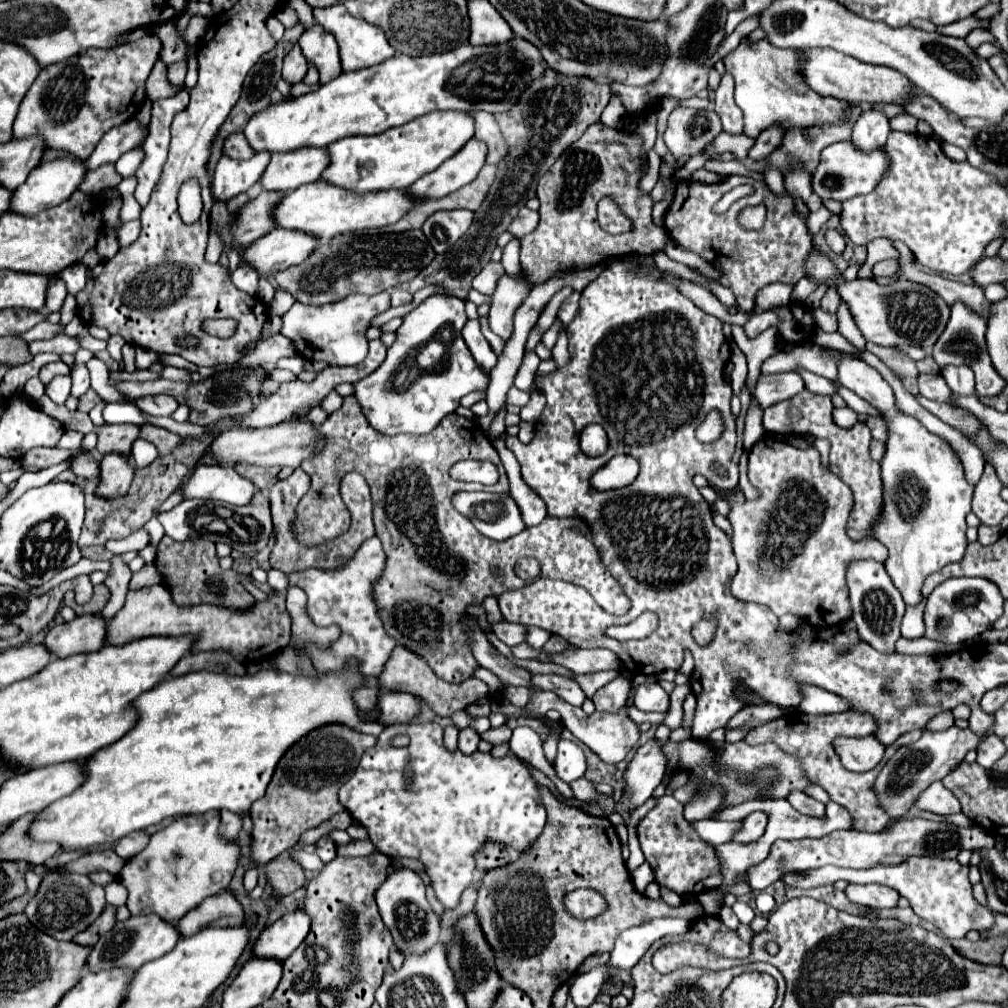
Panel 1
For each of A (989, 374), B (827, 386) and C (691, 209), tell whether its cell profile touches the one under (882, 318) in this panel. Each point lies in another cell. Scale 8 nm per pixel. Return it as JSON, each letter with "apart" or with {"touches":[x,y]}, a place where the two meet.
{"A":{"touches":[943,330]},"B":"apart","C":{"touches":[804,261]}}

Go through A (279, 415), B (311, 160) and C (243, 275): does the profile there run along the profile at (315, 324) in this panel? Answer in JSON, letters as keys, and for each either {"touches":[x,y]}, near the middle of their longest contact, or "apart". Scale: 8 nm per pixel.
{"A":{"touches":[352,365]},"B":"apart","C":"apart"}

